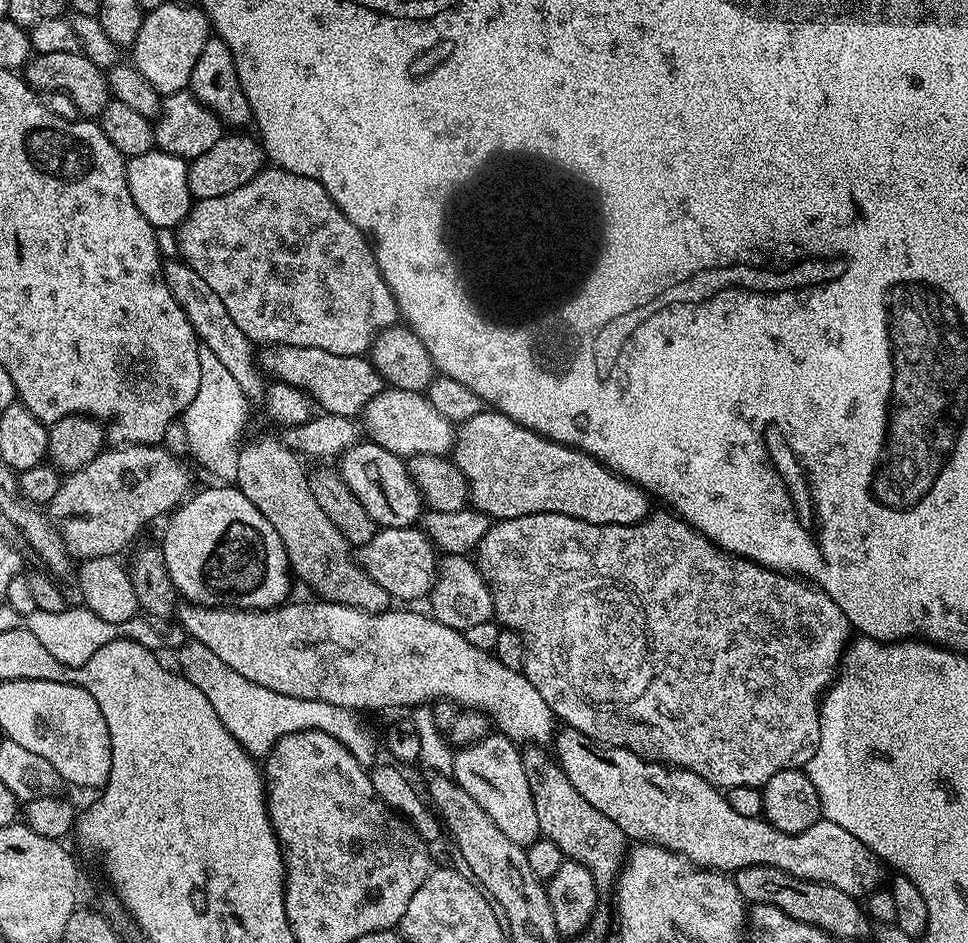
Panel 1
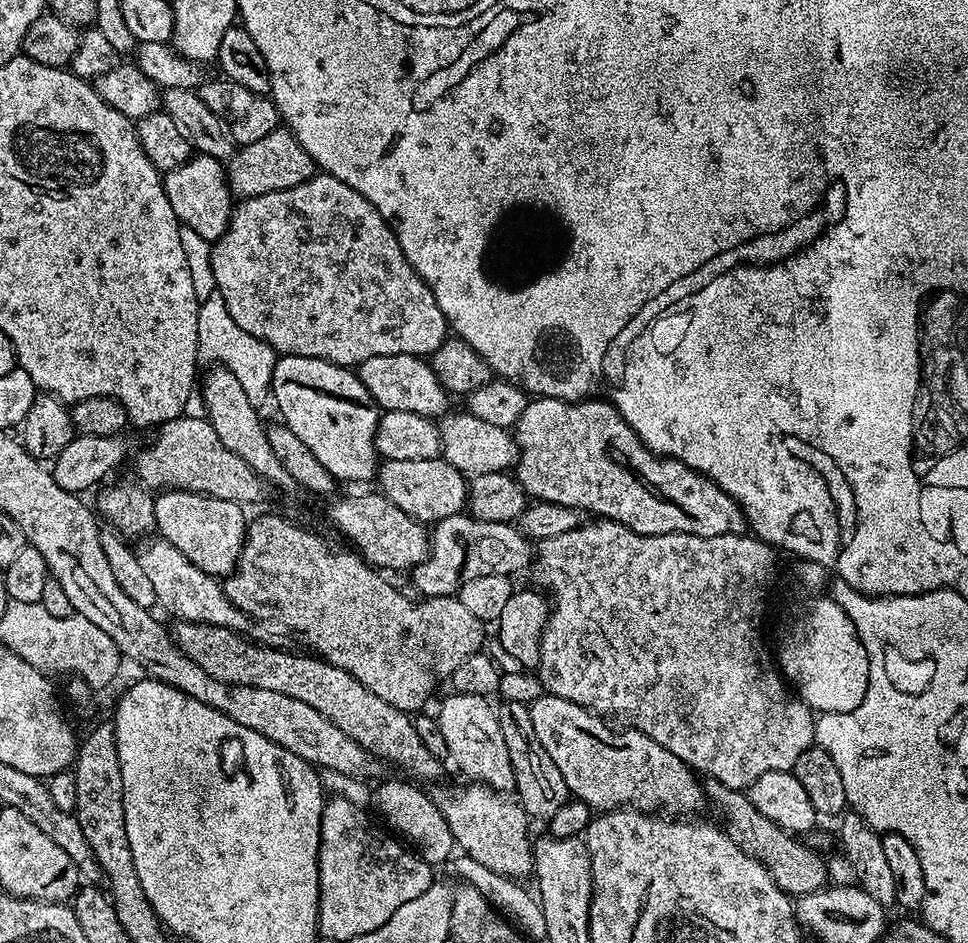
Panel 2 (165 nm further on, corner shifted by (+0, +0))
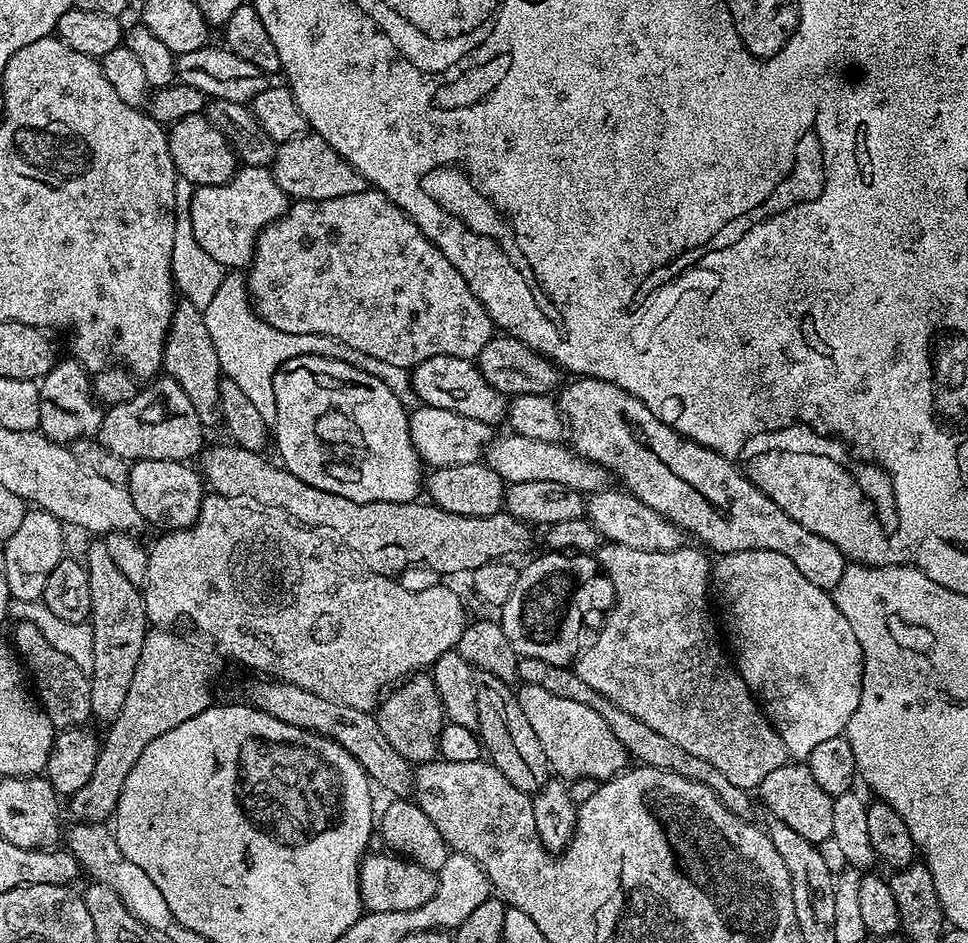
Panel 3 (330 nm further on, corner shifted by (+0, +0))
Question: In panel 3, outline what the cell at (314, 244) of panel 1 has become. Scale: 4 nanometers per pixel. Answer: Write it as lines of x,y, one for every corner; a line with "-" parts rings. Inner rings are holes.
375,190
346,194
342,198
298,200
289,203
288,209
277,220
260,231
246,279
256,313
270,326
286,334
326,334
330,338
338,338
338,342
346,342
346,346
354,346
354,350
362,350
362,354
370,354
370,358
378,358
409,370
426,362
426,358
435,356
457,356
463,360
472,360
479,357
480,351
494,335
494,325
486,306
482,306
482,302
476,297
474,290
470,290
466,278
458,274
450,258
446,258
446,254
442,254
442,250
438,250
438,246
434,246
434,242
430,242
426,234
422,234
420,227
397,204
390,202
390,198
386,198
383,192

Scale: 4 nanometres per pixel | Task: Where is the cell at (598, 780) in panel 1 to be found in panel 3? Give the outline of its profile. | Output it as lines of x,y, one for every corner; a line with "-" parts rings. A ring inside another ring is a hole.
520,684
516,692
518,706
522,706
522,714
530,721
534,734
538,734
538,742
542,742
542,750
546,750
548,767
557,777
571,782
578,778
594,778
598,781
612,779
617,772
629,767
630,757
622,742
614,736
614,730
590,706
582,706
582,702
570,702
570,698
558,698
558,694
550,694
539,686

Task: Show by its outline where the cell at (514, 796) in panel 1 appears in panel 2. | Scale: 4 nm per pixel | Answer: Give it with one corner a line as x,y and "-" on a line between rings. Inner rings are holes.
452,692
441,702
440,709
435,709
434,715
438,722
438,730
442,730
442,738
446,738
448,760
456,763
456,768
462,775
468,776
464,778
493,788
495,792
508,794
516,787
514,772
510,766
510,752
506,750
506,742
502,742
502,730
498,726
496,708
488,703
489,701
482,696

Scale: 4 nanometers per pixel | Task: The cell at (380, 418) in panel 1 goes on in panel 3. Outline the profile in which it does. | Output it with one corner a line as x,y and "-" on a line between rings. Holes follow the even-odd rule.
515,434
507,435
497,435
489,444
486,453
486,463
501,476
505,485
518,482
562,482
562,486
570,486
570,490
578,490
585,494
602,492
609,487
609,472
599,468
585,456
579,456
567,443
555,444

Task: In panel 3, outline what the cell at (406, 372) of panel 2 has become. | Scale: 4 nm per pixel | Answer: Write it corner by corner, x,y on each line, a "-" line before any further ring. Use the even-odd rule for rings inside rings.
435,356
416,365
411,373
416,397
423,405
429,404
438,410
454,410
454,414
462,414
462,418
474,418
493,426
503,425
507,421
509,397
490,386
472,360

